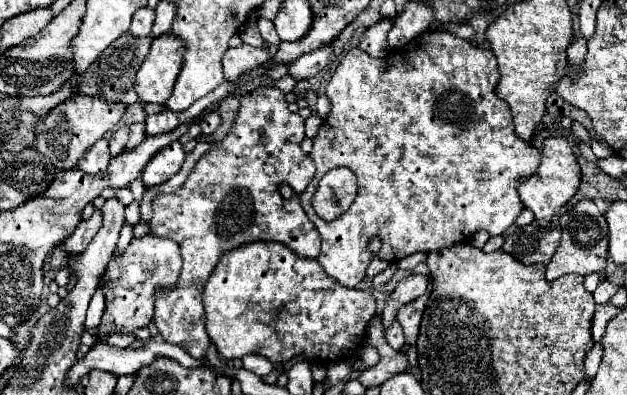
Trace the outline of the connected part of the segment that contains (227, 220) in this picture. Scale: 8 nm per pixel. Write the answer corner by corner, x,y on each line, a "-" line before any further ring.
258,87
252,95
244,95
240,103
238,117
230,129
230,133
212,145
208,153
204,153
198,163
194,165
192,173
184,181
184,185
174,193
158,193
152,199
154,217
150,221
150,235
172,239
178,243
182,253
182,273
178,283
168,289
156,289
156,307
152,321
158,327
158,333
164,341
172,345
180,345
192,357
204,357
210,347
210,337
204,329
204,307
202,307
202,291
212,275
216,263
222,259
224,253
252,243
252,241
276,241
290,247
298,257
318,257
320,253
320,235
314,223
306,217
296,199
314,177
314,163
312,159
302,153
300,141
304,139
304,119
296,113
290,113
284,93
276,87

